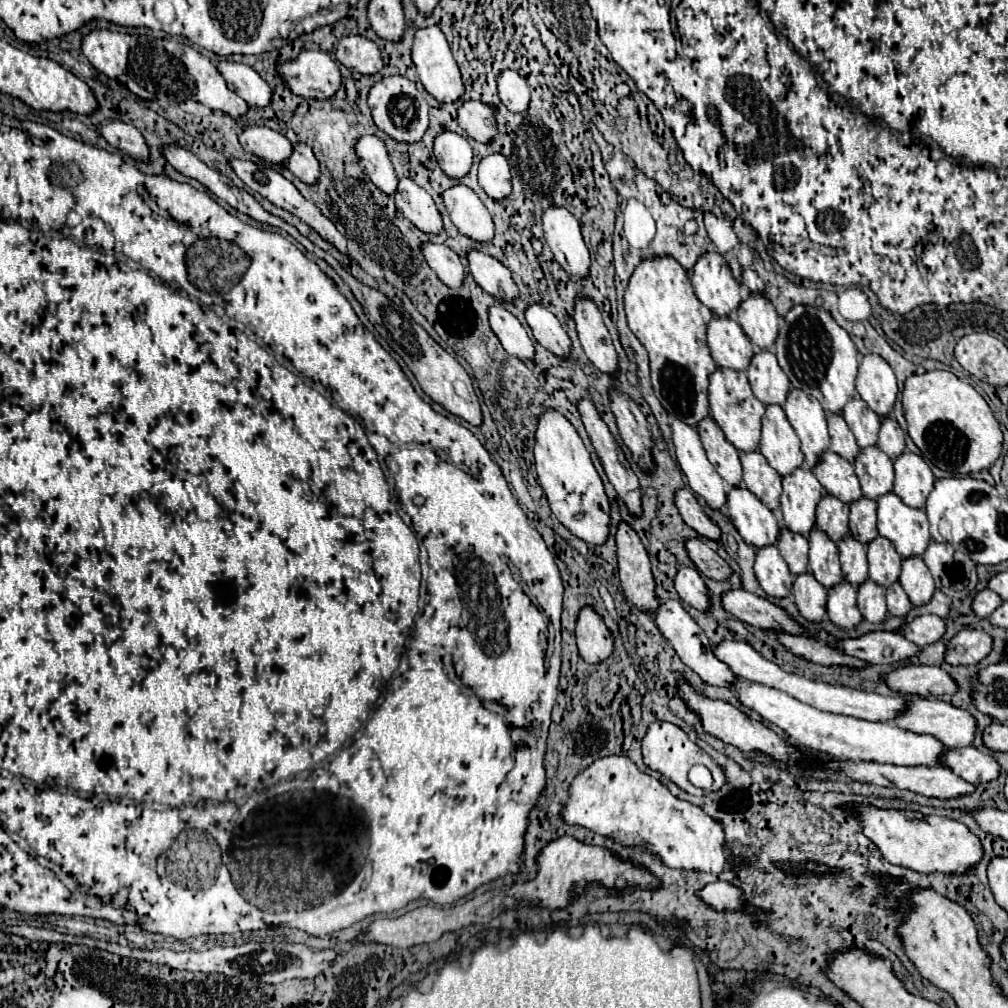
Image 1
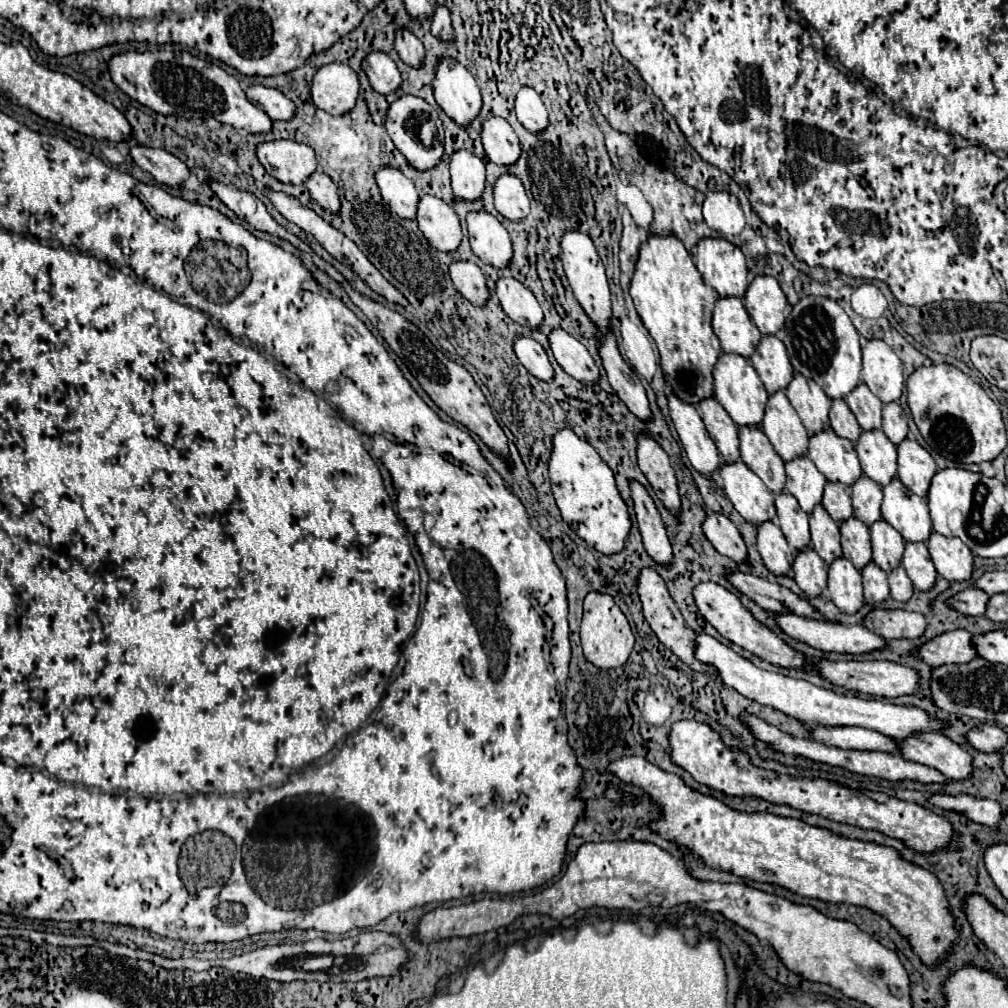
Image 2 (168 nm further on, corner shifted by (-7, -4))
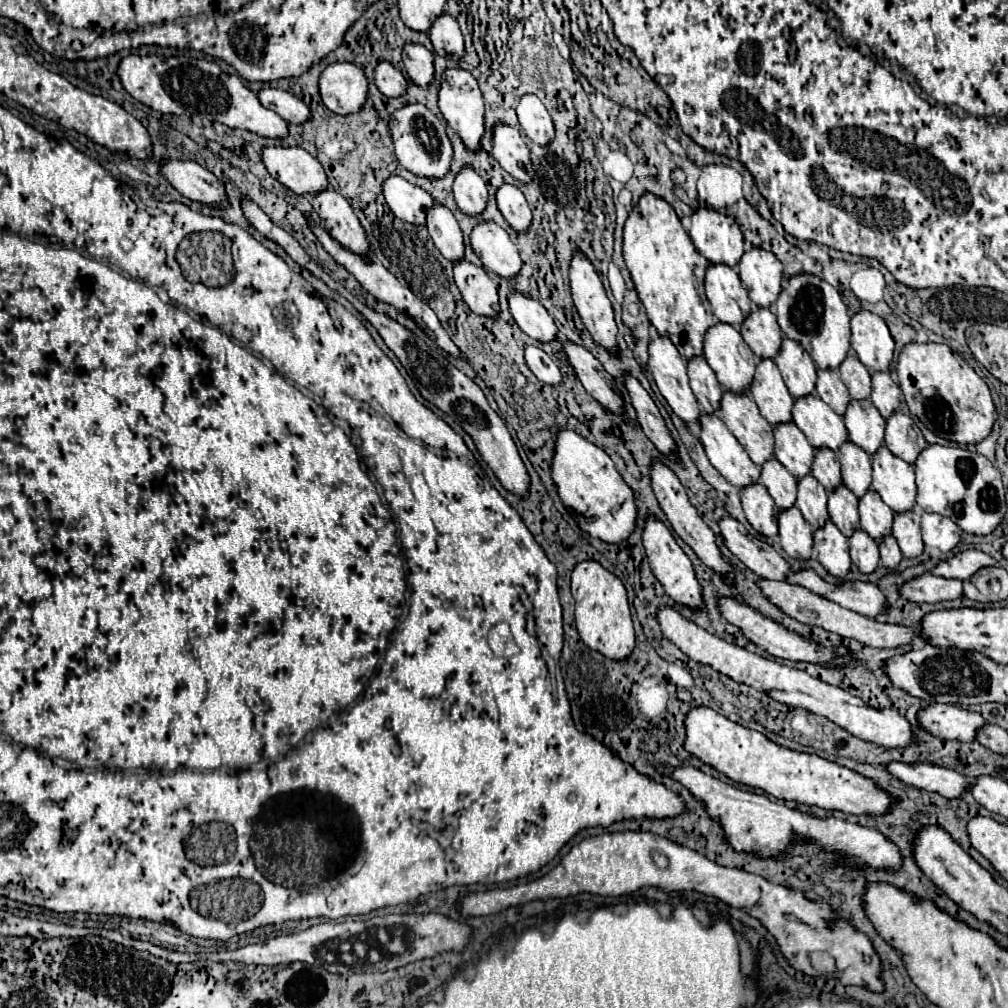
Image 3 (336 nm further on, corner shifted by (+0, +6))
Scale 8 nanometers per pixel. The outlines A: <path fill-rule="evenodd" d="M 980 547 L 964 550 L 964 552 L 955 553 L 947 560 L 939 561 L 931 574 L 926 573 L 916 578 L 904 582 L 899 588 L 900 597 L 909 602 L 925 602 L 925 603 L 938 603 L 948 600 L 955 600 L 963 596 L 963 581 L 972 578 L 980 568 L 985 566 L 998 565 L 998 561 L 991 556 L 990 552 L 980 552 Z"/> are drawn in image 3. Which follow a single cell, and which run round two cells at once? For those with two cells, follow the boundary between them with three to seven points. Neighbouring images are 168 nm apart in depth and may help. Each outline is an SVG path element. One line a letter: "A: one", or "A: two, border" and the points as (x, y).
A: two, border (931, 574), (934, 573), (941, 577), (955, 578), (962, 581)

